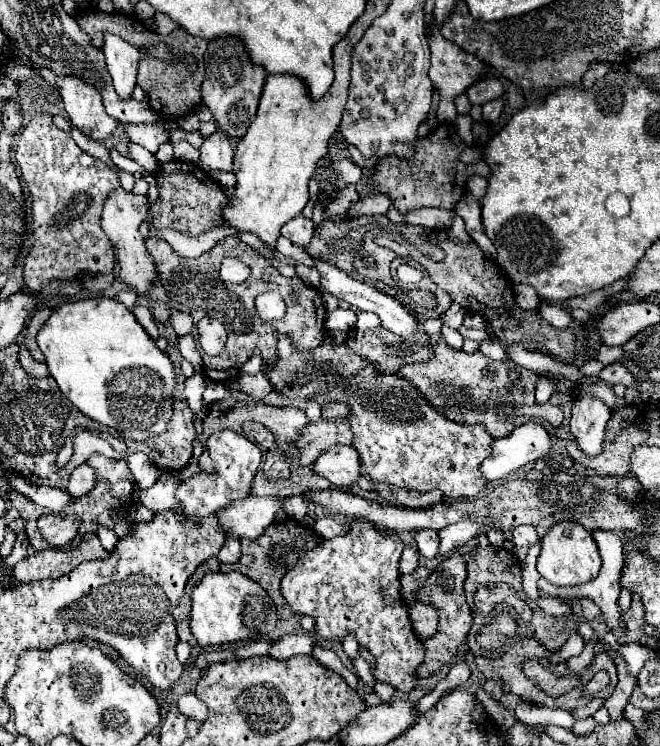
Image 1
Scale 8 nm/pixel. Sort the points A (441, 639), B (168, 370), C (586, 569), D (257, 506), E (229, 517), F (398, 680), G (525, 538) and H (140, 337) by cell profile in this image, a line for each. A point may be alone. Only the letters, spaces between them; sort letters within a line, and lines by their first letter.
A
B H
C
D E
F
G

